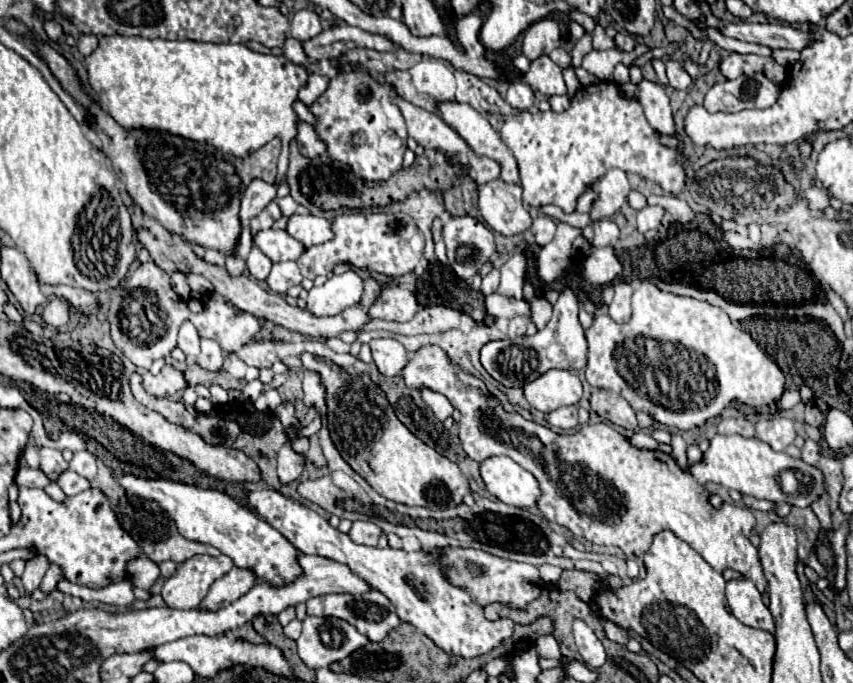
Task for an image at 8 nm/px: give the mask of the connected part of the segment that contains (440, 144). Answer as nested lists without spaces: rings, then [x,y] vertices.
[[[400,96],[394,98],[394,104],[400,108],[406,124],[408,134],[424,148],[436,148],[442,152],[462,152],[468,144],[434,112],[426,112]]]

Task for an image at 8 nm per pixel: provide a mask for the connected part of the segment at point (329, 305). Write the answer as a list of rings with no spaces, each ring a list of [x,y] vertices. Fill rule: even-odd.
[[[348,270],[340,276],[328,278],[326,284],[314,286],[308,292],[306,310],[314,316],[336,316],[350,306],[360,304],[364,294],[364,280],[354,272]]]

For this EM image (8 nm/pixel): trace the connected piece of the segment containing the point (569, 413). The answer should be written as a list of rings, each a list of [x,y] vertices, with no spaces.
[[[576,406],[558,408],[558,410],[546,414],[546,422],[548,422],[550,426],[562,428],[562,430],[576,428],[576,424],[578,424],[578,410],[576,410]]]

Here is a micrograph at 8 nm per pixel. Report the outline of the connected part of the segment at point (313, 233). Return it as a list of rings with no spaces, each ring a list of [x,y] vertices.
[[[312,214],[306,216],[290,216],[286,232],[296,238],[298,242],[302,242],[304,246],[312,246],[312,244],[324,244],[326,240],[332,238],[330,232],[330,224],[326,218],[318,218]]]

